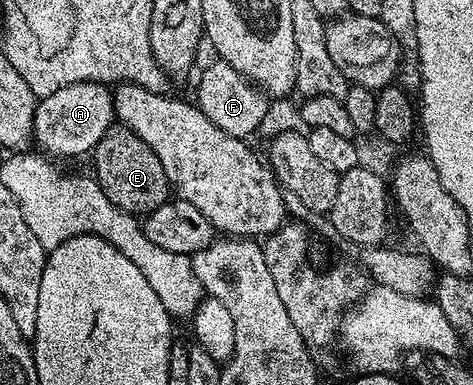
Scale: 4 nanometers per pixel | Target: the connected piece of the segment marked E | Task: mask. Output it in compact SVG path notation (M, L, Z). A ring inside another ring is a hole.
M116 122L102 134L102 138L91 153L90 160L96 163L94 179L100 183L106 198L114 202L123 212L147 214L158 210L170 199L170 189L166 170L162 170L162 162L158 162L158 154L138 138L134 130L125 128Z

